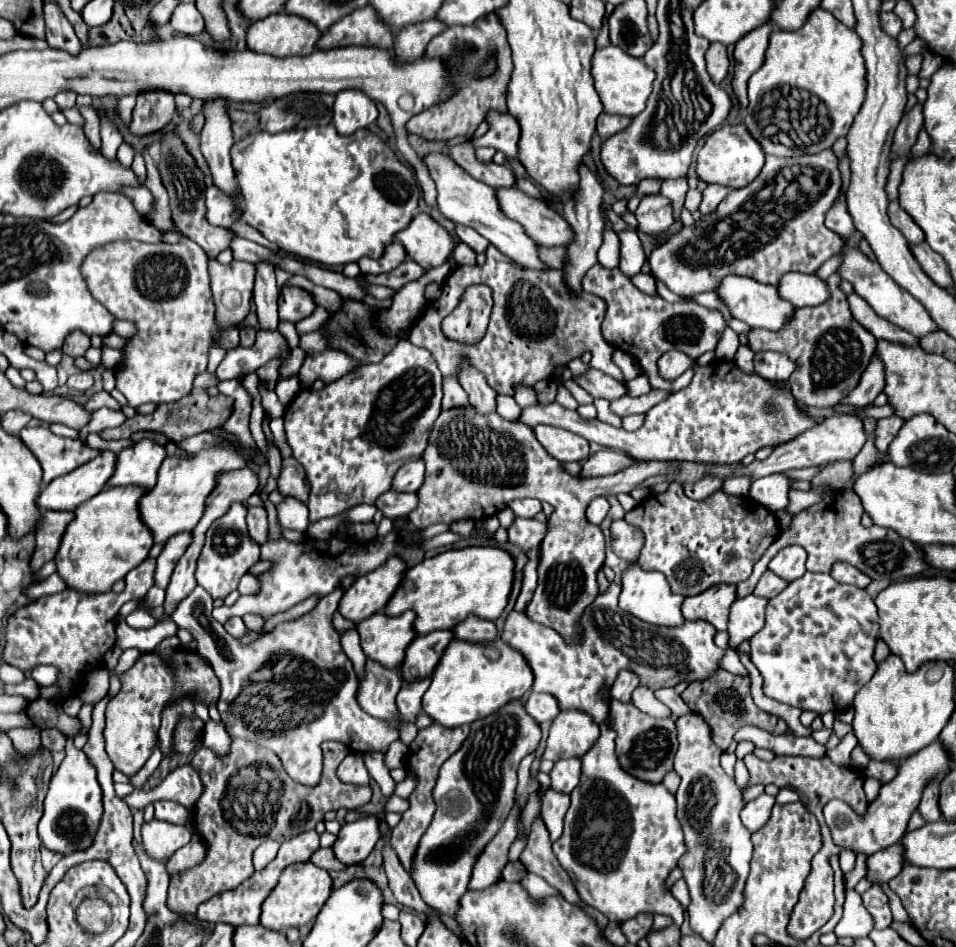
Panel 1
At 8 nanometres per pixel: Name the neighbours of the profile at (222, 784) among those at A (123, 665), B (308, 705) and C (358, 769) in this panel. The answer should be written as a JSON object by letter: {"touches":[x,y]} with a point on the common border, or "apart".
{"A":"apart","B":{"touches":[282,762]},"C":{"touches":[342,780]}}

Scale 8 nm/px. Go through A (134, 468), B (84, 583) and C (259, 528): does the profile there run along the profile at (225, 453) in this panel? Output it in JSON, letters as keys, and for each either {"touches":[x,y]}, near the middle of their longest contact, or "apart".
{"A":{"touches":[157,473]},"B":{"touches":[143,519]},"C":"apart"}

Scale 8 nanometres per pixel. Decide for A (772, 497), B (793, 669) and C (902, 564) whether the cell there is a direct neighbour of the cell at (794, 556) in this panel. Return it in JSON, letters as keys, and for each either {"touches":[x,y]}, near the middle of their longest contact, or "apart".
{"A":"apart","B":{"touches":[798,578]},"C":{"touches":[788,546]}}

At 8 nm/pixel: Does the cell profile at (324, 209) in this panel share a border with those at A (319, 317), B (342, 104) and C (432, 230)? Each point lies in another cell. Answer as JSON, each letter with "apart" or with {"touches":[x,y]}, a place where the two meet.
{"A":"apart","B":{"touches":[348,134]},"C":{"touches":[406,226]}}

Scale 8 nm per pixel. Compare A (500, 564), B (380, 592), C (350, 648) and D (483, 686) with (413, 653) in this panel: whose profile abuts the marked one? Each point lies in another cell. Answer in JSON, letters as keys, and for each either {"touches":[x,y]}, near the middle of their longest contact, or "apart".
{"A":{"touches":[434,630]},"B":"apart","C":"apart","D":{"touches":[441,656]}}

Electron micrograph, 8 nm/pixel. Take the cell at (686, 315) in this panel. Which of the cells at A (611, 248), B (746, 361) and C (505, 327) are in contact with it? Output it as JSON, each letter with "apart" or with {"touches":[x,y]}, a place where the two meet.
{"A":{"touches":[606,267]},"B":"apart","C":{"touches":[602,316]}}

